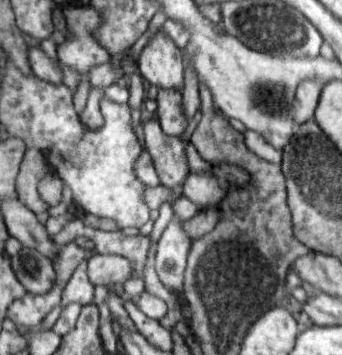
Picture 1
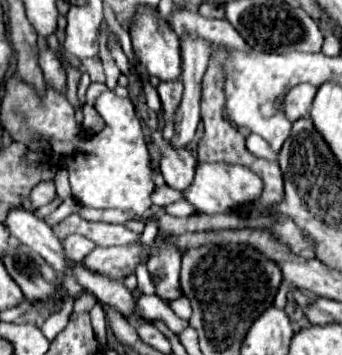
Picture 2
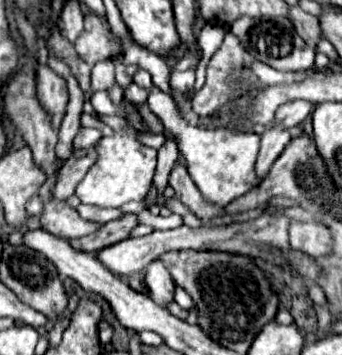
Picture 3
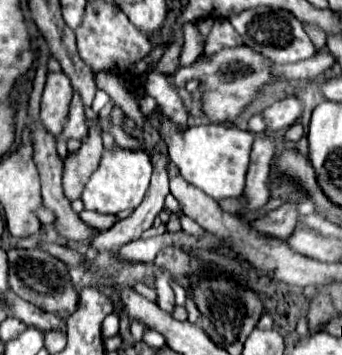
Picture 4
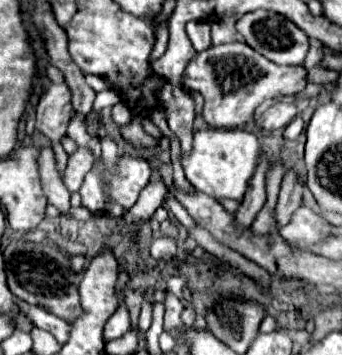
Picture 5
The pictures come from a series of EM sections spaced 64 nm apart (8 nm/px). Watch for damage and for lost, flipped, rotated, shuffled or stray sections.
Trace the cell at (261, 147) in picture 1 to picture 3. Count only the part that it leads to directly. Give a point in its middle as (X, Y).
(221, 161)

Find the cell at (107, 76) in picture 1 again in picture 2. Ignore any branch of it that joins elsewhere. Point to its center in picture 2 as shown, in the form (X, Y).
(94, 67)

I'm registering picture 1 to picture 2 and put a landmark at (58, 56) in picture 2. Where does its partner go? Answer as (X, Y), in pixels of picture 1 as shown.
(53, 61)

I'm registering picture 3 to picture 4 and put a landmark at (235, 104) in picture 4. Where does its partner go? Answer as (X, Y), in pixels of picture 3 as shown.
(243, 108)

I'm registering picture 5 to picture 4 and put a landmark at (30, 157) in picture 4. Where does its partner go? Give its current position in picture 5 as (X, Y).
(30, 158)

